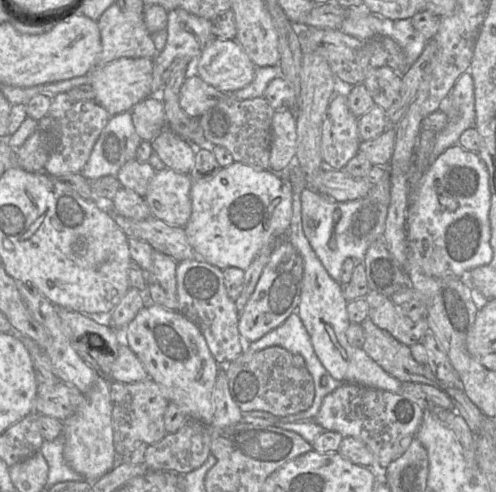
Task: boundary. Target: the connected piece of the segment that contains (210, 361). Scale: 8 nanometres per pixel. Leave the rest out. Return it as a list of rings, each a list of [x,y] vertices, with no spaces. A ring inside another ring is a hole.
[[[151,303],[153,305],[143,307],[128,324],[128,347],[139,358],[149,378],[159,386],[170,403],[179,406],[189,419],[211,425],[214,417],[212,391],[219,364],[197,325],[178,311]]]

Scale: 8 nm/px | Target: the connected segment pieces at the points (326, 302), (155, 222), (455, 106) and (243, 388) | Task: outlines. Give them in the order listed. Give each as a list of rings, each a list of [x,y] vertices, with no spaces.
[[[294,165],[293,171],[277,174],[286,180],[287,176],[290,177],[292,186],[292,216],[285,238],[303,260],[304,274],[297,314],[309,334],[316,356],[335,380],[400,394],[401,382],[387,374],[362,348],[352,347],[347,341],[346,331],[350,321],[347,314],[348,301],[343,296],[344,285],[330,277],[303,232],[300,196],[305,188],[305,173],[302,174],[301,168]]]
[[[113,212],[112,218],[128,238],[147,242],[153,250],[172,257],[176,262],[198,259],[187,240],[184,227],[170,226],[153,216],[134,220]]]
[[[469,72],[463,73],[457,79],[451,91],[441,101],[439,110],[447,115],[448,121],[435,137],[429,163],[432,163],[447,148],[458,144],[463,131],[474,127],[474,82]]]
[[[272,346],[253,353],[243,352],[230,363],[220,365],[226,367],[231,397],[242,413],[259,410],[276,416],[289,416],[310,408],[315,397],[313,378],[306,367],[295,367],[292,357],[293,355],[286,349],[280,346]]]

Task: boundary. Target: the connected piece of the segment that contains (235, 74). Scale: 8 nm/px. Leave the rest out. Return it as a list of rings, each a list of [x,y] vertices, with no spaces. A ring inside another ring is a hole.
[[[214,37],[190,68],[217,90],[234,93],[253,81],[256,65],[236,40]]]

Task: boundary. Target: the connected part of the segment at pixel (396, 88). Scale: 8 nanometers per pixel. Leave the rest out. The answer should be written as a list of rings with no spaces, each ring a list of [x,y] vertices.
[[[379,67],[372,70],[362,84],[368,90],[375,105],[388,110],[400,95],[401,82],[401,74],[389,67]]]

